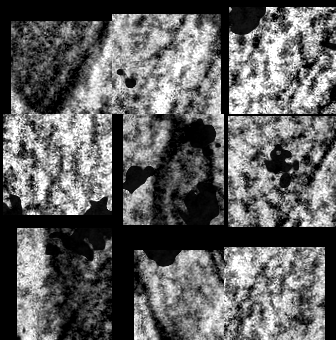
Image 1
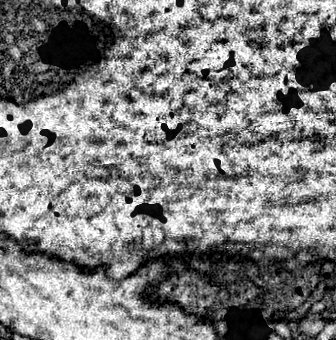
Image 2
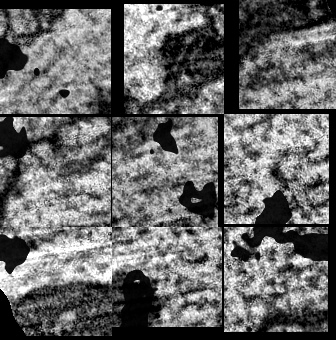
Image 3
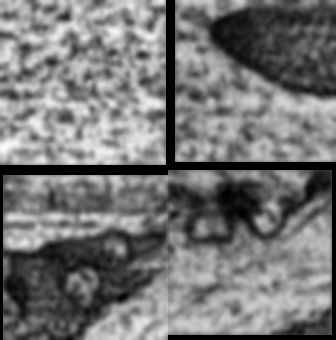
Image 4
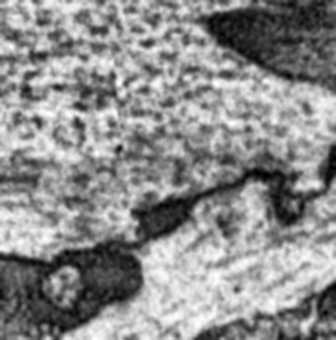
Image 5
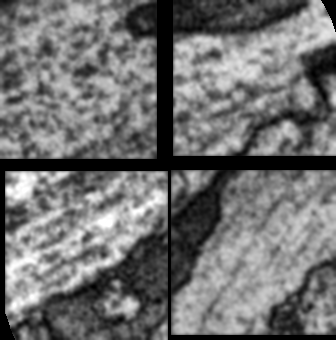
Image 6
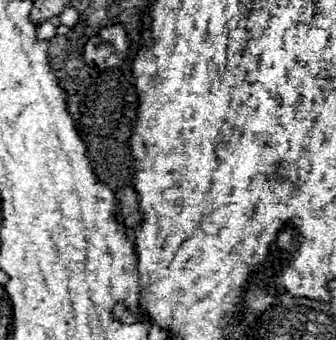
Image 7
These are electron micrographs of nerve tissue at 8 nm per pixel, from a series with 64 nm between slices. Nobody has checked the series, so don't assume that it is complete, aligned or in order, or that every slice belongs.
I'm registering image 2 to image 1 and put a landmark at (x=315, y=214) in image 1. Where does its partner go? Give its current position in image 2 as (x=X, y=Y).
(x=224, y=83)

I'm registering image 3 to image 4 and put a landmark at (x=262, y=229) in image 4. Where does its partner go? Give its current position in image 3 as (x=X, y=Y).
(x=34, y=155)

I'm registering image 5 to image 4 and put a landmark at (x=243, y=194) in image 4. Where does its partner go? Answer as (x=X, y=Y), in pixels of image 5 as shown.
(x=262, y=187)

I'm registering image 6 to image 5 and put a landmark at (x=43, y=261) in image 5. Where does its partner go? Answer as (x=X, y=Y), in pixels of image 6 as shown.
(x=91, y=294)

